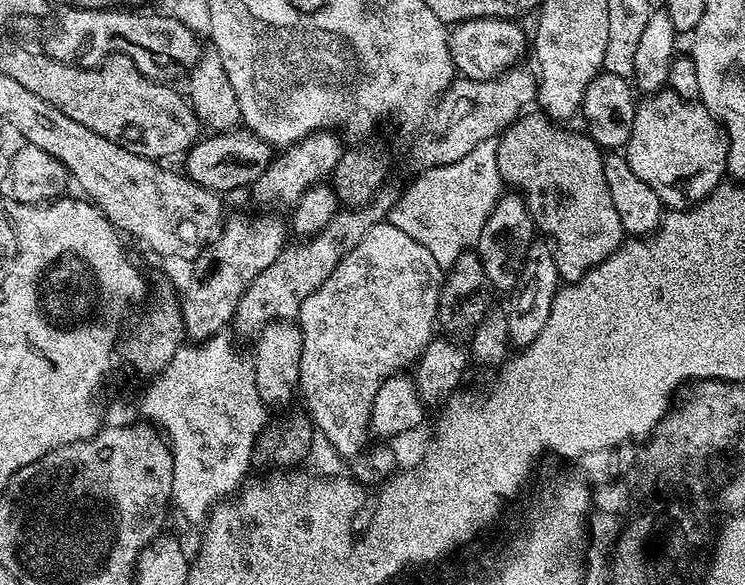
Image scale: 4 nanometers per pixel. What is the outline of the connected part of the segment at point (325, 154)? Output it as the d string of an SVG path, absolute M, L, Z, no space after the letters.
M332 130L323 132L311 132L306 138L302 138L297 144L289 144L284 152L273 159L272 165L251 185L250 193L260 204L288 204L295 205L300 196L315 184L327 181L338 162L344 157L346 144L336 137Z

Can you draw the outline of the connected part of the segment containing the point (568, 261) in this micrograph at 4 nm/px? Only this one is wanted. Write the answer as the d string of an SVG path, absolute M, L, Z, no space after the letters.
M532 111L517 116L496 140L500 179L509 189L524 197L533 225L549 236L545 237L552 245L552 253L556 255L561 281L580 280L591 268L620 249L626 239L622 218L618 218L618 210L614 210L610 189L606 186L604 156L600 145L583 131L567 132L564 129L567 127L558 126L557 121L549 120L539 111Z

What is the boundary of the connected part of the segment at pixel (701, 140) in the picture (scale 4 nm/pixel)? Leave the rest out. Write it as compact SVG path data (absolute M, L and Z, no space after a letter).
M661 90L645 95L643 99L636 105L636 117L634 118L634 130L630 130L630 138L626 145L626 155L630 162L630 170L634 170L634 174L638 174L638 178L642 178L642 182L646 182L650 186L650 190L654 190L654 194L658 194L660 203L672 210L689 207L693 204L700 203L707 196L712 195L715 188L719 188L725 179L728 171L728 133L724 131L724 125L710 115L704 105L696 100L685 100L683 96L679 96L677 92L671 90Z

